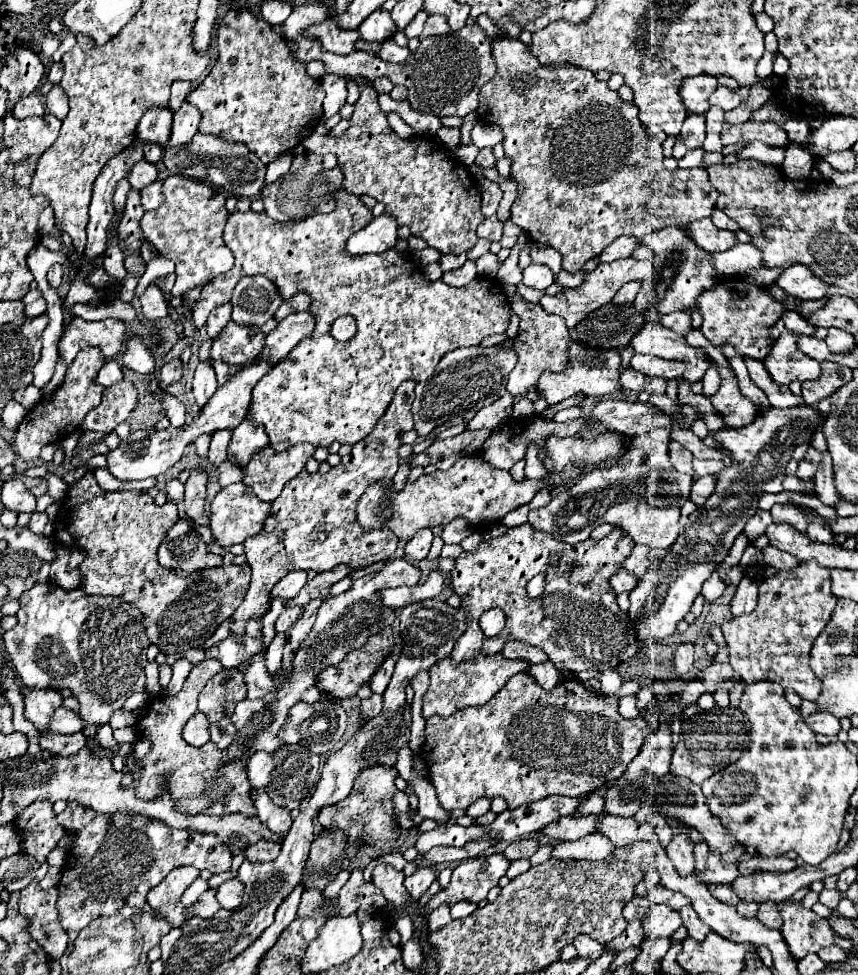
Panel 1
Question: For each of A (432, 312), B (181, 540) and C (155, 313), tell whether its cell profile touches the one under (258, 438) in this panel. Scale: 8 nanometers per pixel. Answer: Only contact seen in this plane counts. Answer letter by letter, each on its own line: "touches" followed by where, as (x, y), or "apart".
A: touches (261, 425)
B: apart
C: apart

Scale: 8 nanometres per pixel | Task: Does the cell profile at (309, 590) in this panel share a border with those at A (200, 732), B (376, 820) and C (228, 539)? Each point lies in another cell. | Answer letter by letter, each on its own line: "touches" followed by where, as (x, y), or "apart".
A: apart
B: apart
C: apart

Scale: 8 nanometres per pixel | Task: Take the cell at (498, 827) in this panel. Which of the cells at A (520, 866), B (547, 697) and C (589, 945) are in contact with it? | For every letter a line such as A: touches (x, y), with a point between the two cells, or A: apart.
A: apart
B: touches (546, 797)
C: apart

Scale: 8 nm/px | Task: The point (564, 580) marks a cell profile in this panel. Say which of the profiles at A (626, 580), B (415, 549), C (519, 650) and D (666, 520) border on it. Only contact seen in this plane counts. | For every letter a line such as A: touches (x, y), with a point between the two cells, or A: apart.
A: touches (609, 582)
B: apart
C: touches (527, 643)
D: touches (554, 537)

